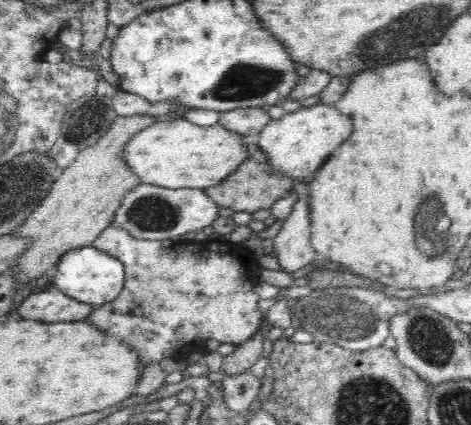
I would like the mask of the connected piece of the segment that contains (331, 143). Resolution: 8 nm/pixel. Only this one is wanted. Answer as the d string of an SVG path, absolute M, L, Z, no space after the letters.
M317 103L285 114L279 119L271 119L266 128L259 132L257 147L264 152L272 172L290 176L297 182L299 179L310 178L325 159L350 138L353 130L350 120L339 113L334 105Z

